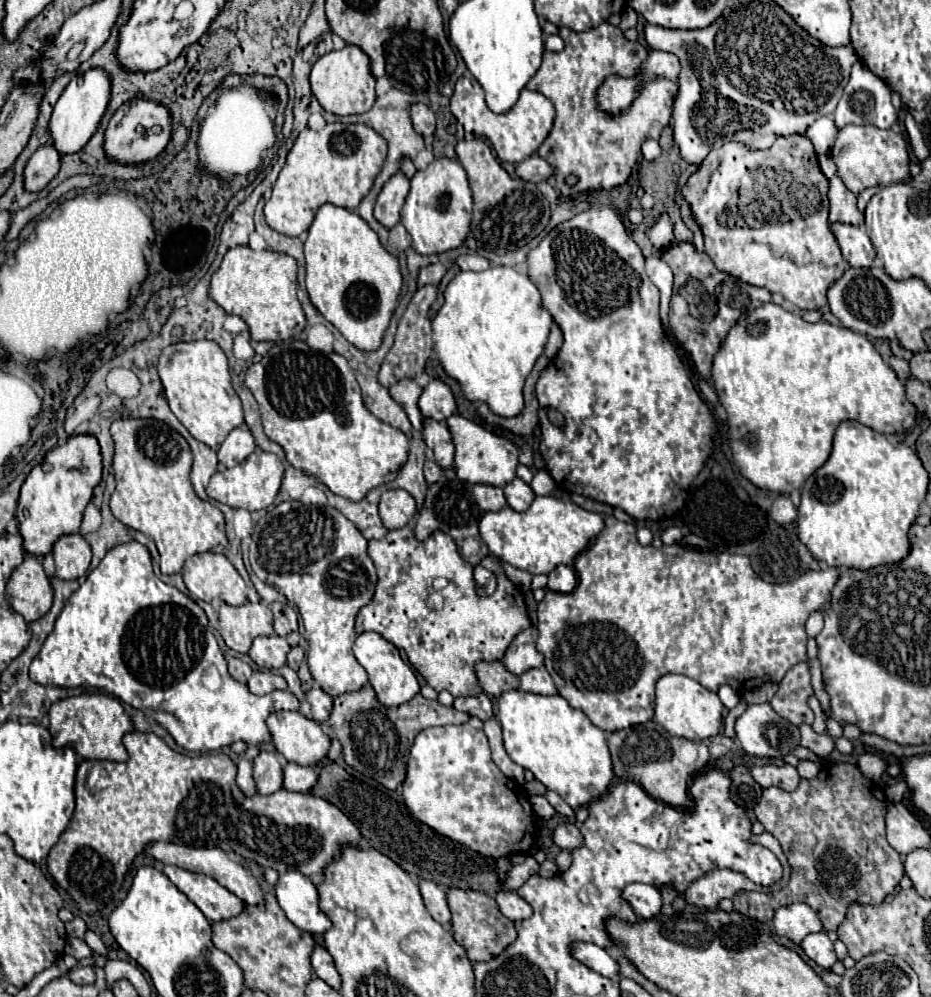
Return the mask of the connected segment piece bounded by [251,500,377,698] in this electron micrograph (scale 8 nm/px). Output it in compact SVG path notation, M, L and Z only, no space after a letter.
M291 500L267 510L267 514L255 526L253 540L259 550L259 556L251 556L253 572L279 592L289 592L289 598L299 608L299 614L305 622L305 640L309 644L307 662L313 678L333 698L359 690L363 684L367 684L367 674L351 652L357 638L355 616L373 598L377 582L375 566L367 556L367 540L363 534L333 506L305 506Z

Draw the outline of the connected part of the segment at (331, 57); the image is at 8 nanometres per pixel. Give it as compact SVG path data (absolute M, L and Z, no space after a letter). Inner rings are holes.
M345 46L339 52L321 56L311 68L311 92L331 114L349 116L367 112L375 102L375 78L369 72L369 58L357 46Z

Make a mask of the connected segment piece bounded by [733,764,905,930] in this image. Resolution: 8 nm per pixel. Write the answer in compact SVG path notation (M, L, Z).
M837 764L823 766L817 778L801 780L801 784L795 792L785 792L775 786L765 788L761 800L757 802L757 806L753 810L755 810L757 820L765 826L765 830L779 840L787 860L793 862L791 880L789 880L787 888L783 888L779 892L779 896L757 894L757 892L737 892L733 896L735 910L753 920L769 924L779 904L783 906L783 904L805 902L821 918L825 930L837 930L839 924L845 920L845 912L851 902L865 900L867 904L881 904L883 898L895 890L895 886L901 882L901 878L905 874L901 856L889 846L889 842L885 838L885 814L887 814L885 796L853 764L841 764L841 770Z

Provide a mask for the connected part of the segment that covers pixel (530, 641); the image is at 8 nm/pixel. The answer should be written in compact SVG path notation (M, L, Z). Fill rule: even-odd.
M531 626L527 630L521 630L503 656L505 668L515 676L521 676L525 670L543 666L543 654L535 648L535 642L537 642L537 628Z

